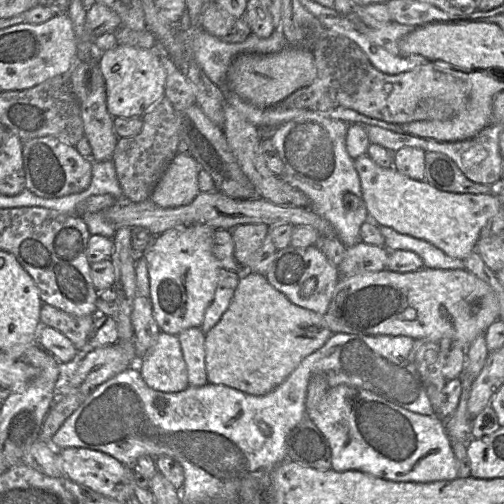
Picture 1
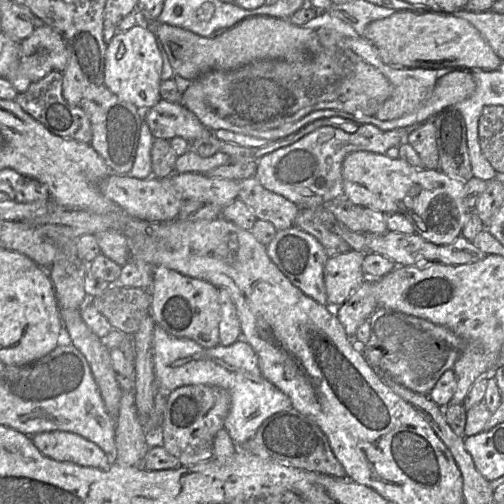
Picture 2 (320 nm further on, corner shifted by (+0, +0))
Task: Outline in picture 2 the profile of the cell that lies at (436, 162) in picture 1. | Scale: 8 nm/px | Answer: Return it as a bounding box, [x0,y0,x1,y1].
[432,106,474,181]

